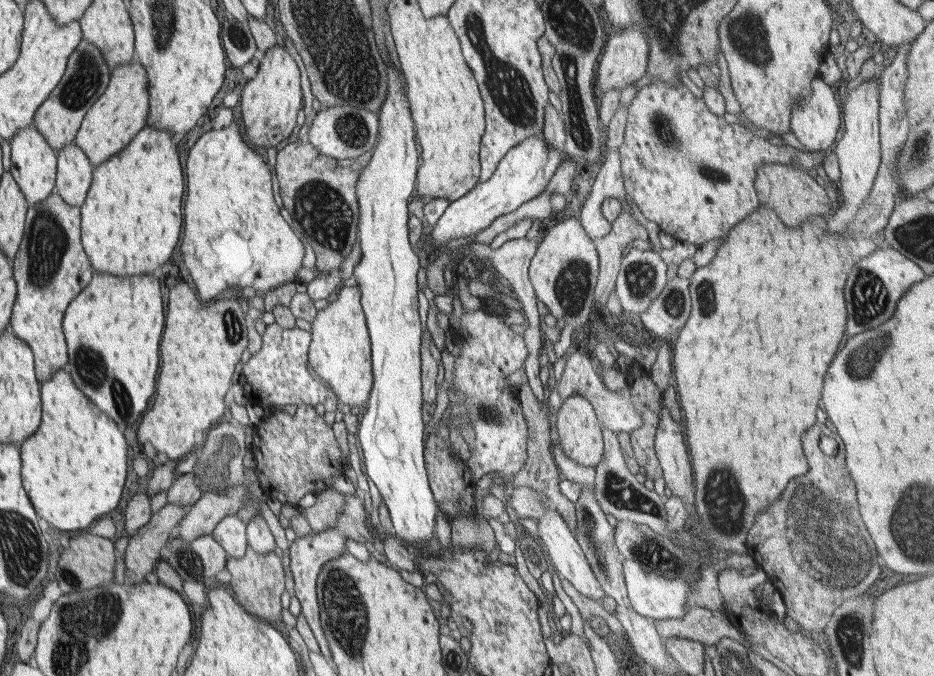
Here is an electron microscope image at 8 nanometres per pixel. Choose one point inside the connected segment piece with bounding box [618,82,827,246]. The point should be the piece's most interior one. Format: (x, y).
(690, 171)

